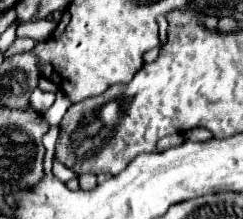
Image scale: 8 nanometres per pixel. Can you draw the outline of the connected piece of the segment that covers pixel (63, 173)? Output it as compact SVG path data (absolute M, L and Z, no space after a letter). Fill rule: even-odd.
M55 158L53 159L53 168L52 171L54 173L54 175L62 180L62 182L67 182L70 179L72 179L73 177L77 177L76 173L74 172L68 172L68 168L66 166L64 166L62 163L60 163L59 161L57 161Z

